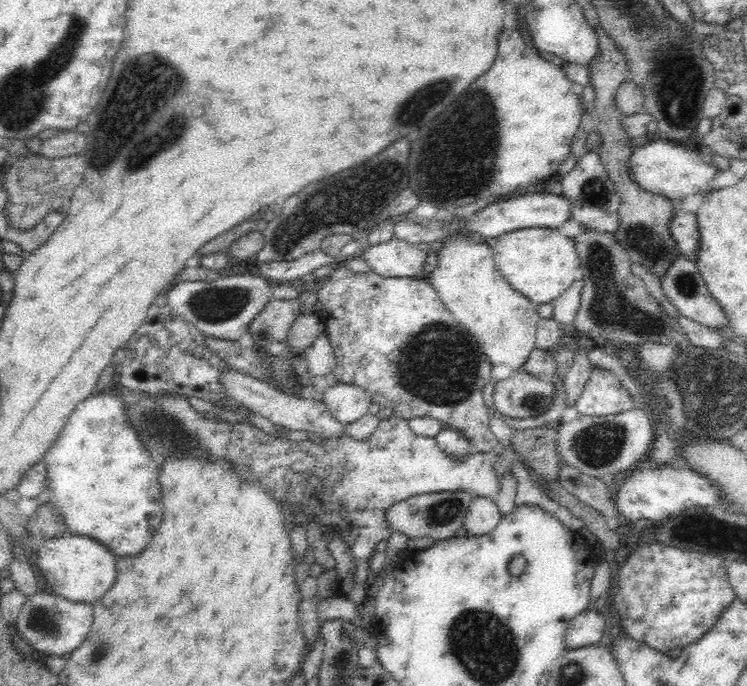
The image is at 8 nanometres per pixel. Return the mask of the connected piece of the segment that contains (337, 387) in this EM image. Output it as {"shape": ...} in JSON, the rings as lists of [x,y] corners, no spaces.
{"shape":[[[336,383],[324,388],[324,405],[330,414],[344,425],[356,422],[370,413],[372,397],[366,390],[351,384]]]}

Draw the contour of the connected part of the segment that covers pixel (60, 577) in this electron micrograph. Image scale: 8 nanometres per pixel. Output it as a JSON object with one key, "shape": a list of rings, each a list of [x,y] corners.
{"shape":[[[72,533],[46,540],[34,553],[36,566],[50,584],[52,593],[70,602],[93,604],[112,588],[117,577],[117,556],[100,541],[85,535]]]}

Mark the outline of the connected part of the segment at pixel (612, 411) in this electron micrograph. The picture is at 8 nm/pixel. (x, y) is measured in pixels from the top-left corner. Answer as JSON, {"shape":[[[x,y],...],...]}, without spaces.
{"shape":[[[600,367],[590,370],[585,388],[574,407],[578,416],[589,417],[615,415],[635,408],[620,379]]]}

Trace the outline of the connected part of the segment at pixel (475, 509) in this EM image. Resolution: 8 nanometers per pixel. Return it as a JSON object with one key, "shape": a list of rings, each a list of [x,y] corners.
{"shape":[[[475,497],[470,500],[464,528],[468,535],[482,535],[494,530],[504,514],[490,497]]]}

